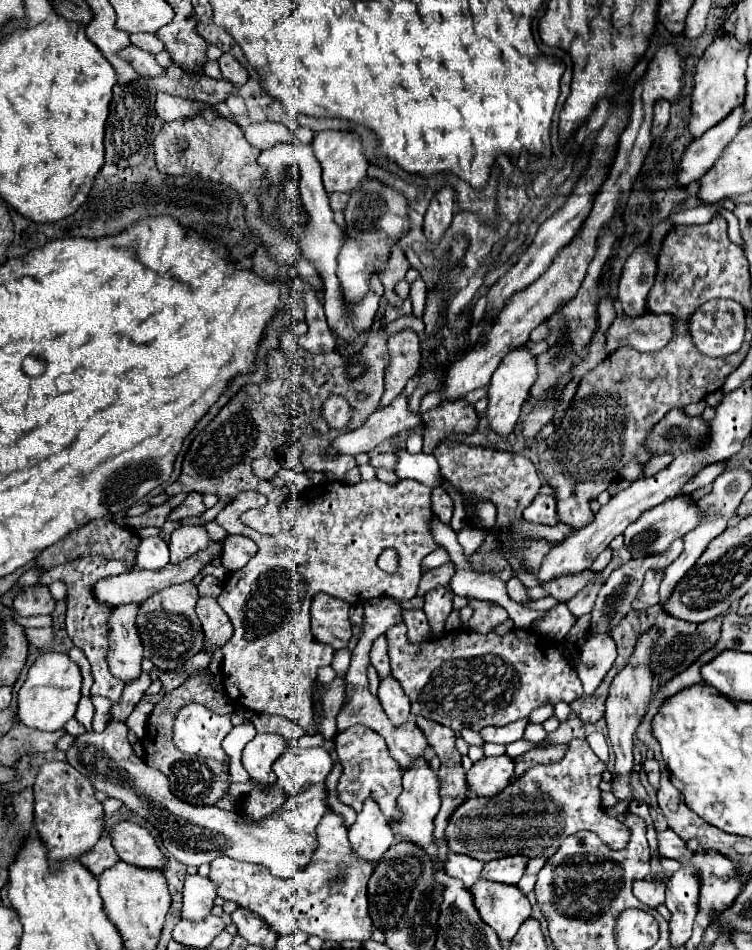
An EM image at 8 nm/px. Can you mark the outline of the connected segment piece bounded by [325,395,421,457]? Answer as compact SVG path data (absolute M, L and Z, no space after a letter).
M399 395L387 409L375 411L363 423L363 427L339 435L329 447L327 457L335 455L357 455L375 449L381 441L399 435L403 431L417 429L421 425L421 415L415 415L407 409L407 397Z

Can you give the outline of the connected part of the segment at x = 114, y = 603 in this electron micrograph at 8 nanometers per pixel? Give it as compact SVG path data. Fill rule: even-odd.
M211 543L207 549L201 549L199 553L191 555L189 559L185 559L183 563L179 565L165 565L163 569L159 571L145 571L145 569L133 569L129 573L121 573L121 575L115 575L115 577L105 577L105 579L99 579L95 585L93 585L93 591L95 591L95 599L99 601L99 605L109 605L111 609L117 609L119 605L127 605L127 603L139 603L139 601L145 601L147 597L151 597L153 593L169 587L169 585L175 585L175 583L185 583L185 581L191 581L201 569L203 565L211 563L215 557L219 557L223 551L223 543Z

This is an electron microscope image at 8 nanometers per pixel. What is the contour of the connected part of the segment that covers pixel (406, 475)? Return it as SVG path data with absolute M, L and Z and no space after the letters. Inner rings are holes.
M397 449L397 465L395 473L399 479L415 479L427 487L443 487L449 481L441 475L437 467L437 459L427 453L417 453L411 455L407 449Z

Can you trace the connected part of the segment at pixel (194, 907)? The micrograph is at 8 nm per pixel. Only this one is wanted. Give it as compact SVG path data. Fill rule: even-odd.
M187 875L185 889L183 889L181 917L199 921L205 915L209 915L211 907L213 907L213 901L217 897L215 891L217 891L217 885L209 877Z

